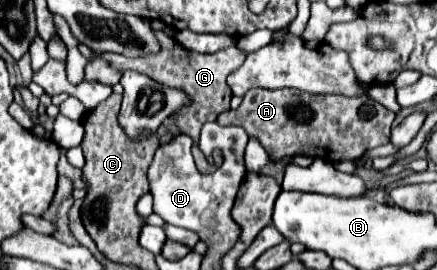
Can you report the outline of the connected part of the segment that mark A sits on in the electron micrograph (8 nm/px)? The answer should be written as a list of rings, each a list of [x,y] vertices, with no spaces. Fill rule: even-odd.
[[[252,88],[244,94],[242,106],[218,116],[218,124],[242,126],[248,136],[258,138],[274,162],[298,154],[322,158],[328,162],[362,158],[364,152],[388,144],[392,122],[394,112],[386,110],[370,96],[346,98],[334,94],[302,94],[290,88]]]

